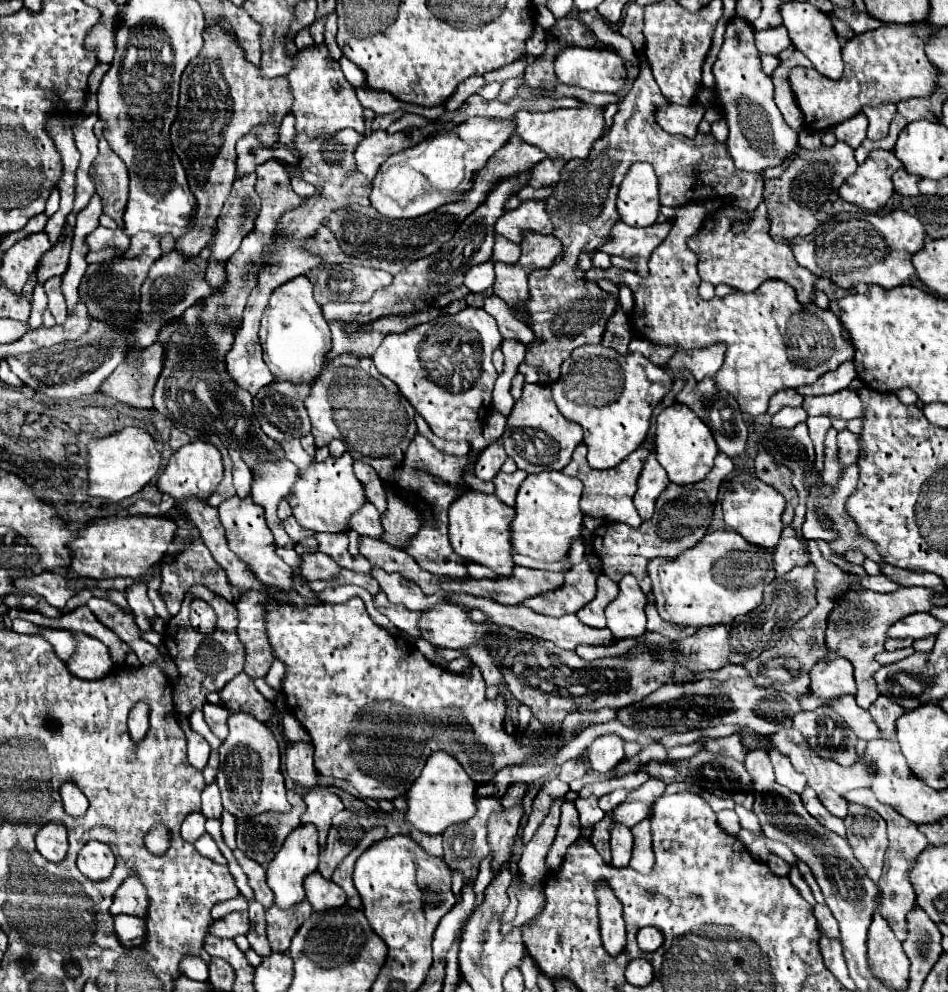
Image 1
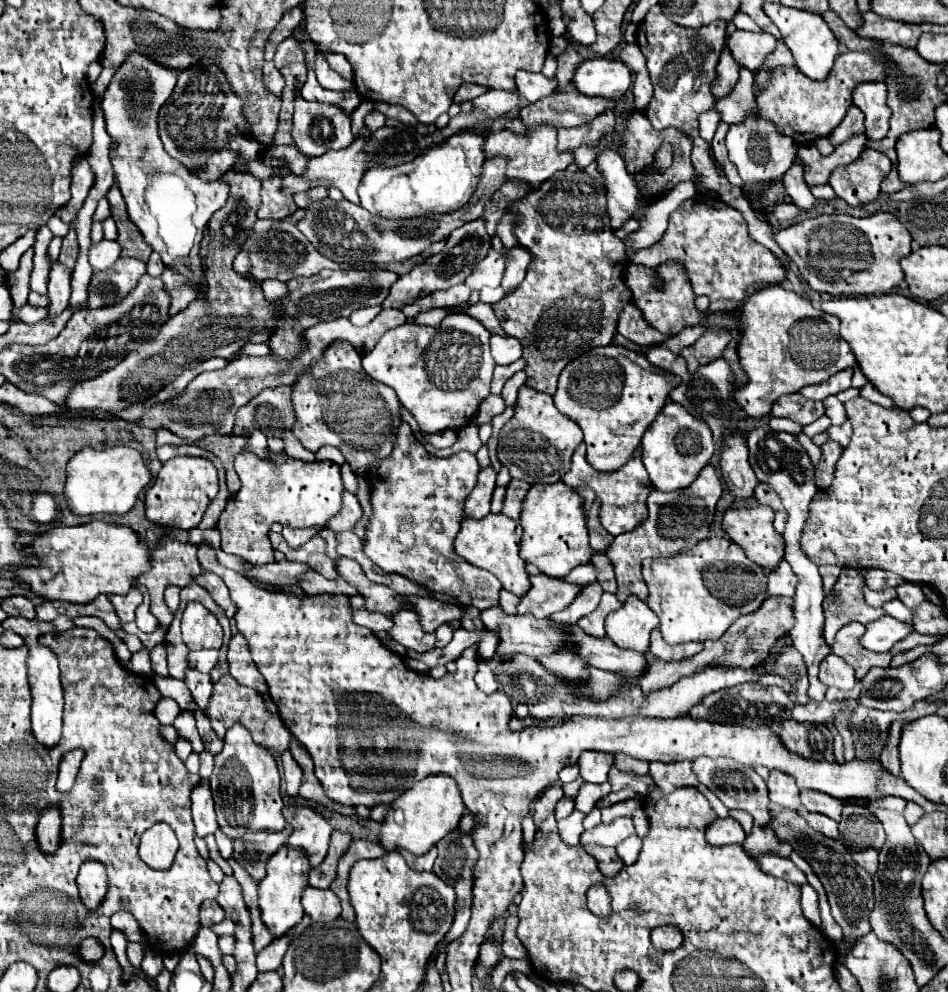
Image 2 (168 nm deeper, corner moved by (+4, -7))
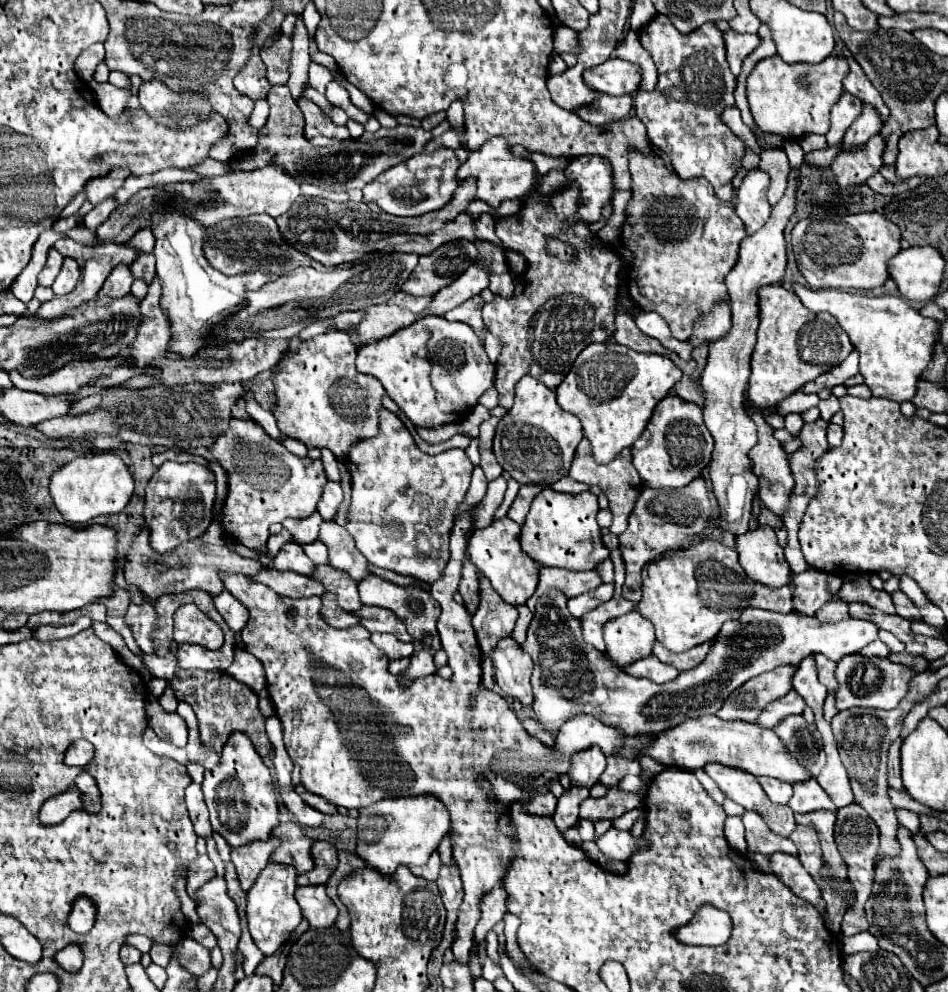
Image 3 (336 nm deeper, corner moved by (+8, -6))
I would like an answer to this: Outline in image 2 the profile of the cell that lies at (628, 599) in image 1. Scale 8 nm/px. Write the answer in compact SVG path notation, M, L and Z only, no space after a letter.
M638 597L626 599L626 603L606 617L606 635L622 649L644 653L650 645L650 631L658 627L656 613Z

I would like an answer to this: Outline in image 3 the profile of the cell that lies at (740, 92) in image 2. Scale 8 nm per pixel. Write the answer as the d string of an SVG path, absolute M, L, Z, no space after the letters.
M762 148L760 170L766 170L766 174L770 174L768 202L770 202L770 206L774 206L774 202L778 202L778 198L784 196L786 176L788 176L788 170L790 170L790 164L788 164L788 158L786 158L784 150Z

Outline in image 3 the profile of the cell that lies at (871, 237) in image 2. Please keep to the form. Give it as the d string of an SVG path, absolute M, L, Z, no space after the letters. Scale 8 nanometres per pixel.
M882 214L824 216L800 220L792 230L792 250L802 276L812 288L872 290L888 280L888 260L900 252L900 230Z

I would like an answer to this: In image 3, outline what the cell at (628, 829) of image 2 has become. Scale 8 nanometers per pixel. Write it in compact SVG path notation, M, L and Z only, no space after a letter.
M610 828L602 838L596 840L596 846L606 858L626 862L630 856L642 850L646 842L642 842L642 838L634 838L630 832L620 832L616 828Z

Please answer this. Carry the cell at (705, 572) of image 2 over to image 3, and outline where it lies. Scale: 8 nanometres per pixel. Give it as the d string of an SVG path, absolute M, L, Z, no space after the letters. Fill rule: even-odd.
M700 540L700 544L690 550L678 550L652 562L644 568L642 578L638 612L652 622L656 640L676 654L712 642L720 626L730 618L738 618L752 598L752 592L742 592L742 582L736 584L738 580L746 580L746 574L738 564L738 554L718 540ZM710 564L714 570L710 570ZM716 568L720 570L716 572ZM720 578L726 578L728 582L722 584Z

